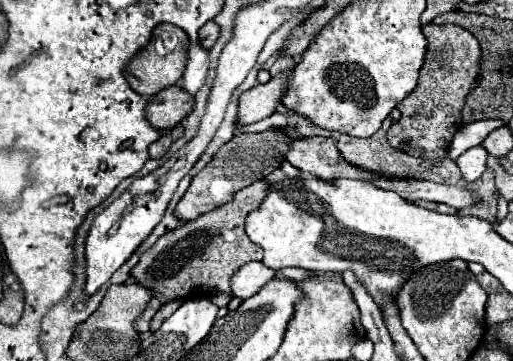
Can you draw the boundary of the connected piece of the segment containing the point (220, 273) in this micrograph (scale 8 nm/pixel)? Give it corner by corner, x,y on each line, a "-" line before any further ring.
256,181
254,185
240,189
228,203
200,215
196,221
186,221
178,229
168,231
152,245
152,249
148,249
140,257
140,261
132,267
130,277
136,283
146,285
146,289
152,289
154,293
144,313
136,319
136,331
140,333
140,337
148,333
150,319
166,301
180,297
202,297
212,289
230,293
230,275
244,263
262,261
262,249
248,239
244,221
246,215
262,203
268,187
270,185
266,181

